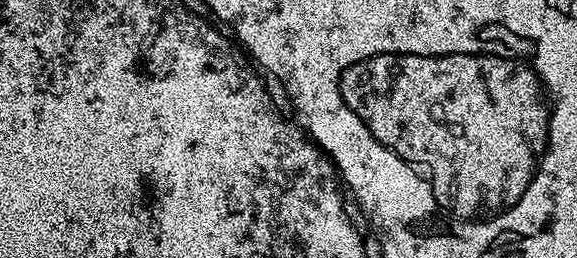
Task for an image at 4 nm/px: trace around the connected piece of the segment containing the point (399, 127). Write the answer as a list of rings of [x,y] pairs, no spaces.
[[[478,48],[478,52],[450,52],[443,56],[417,56],[416,54],[396,54],[385,52],[379,56],[369,56],[342,71],[338,79],[342,97],[353,112],[364,114],[368,130],[384,135],[386,147],[396,149],[398,155],[420,163],[420,171],[430,184],[432,194],[436,198],[439,209],[444,213],[449,228],[486,228],[486,224],[494,224],[494,220],[502,220],[502,216],[510,216],[522,200],[526,200],[526,192],[534,188],[534,180],[538,180],[538,172],[542,172],[542,164],[546,164],[546,156],[550,156],[550,132],[554,132],[554,112],[558,112],[558,100],[554,100],[554,92],[550,92],[550,84],[546,84],[546,76],[538,72],[538,64],[530,60],[530,56],[522,56],[522,52],[486,52],[486,48]]]

